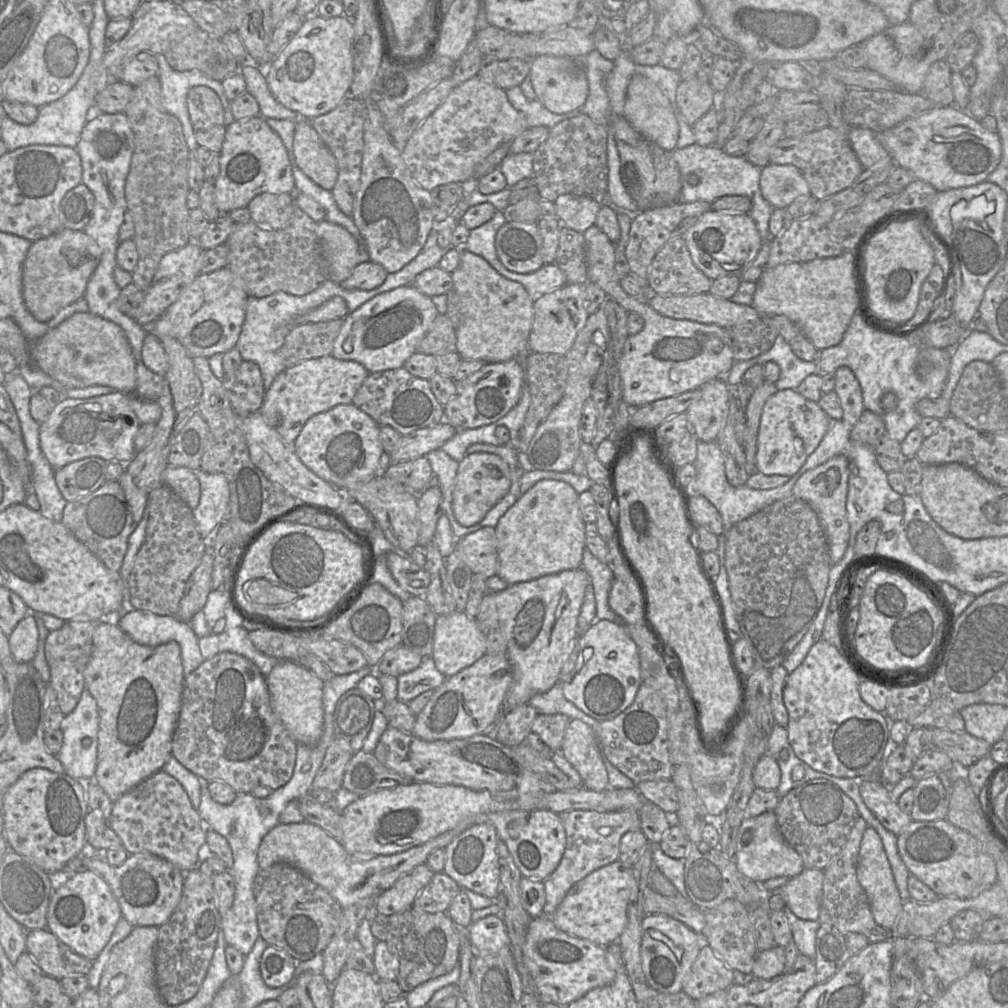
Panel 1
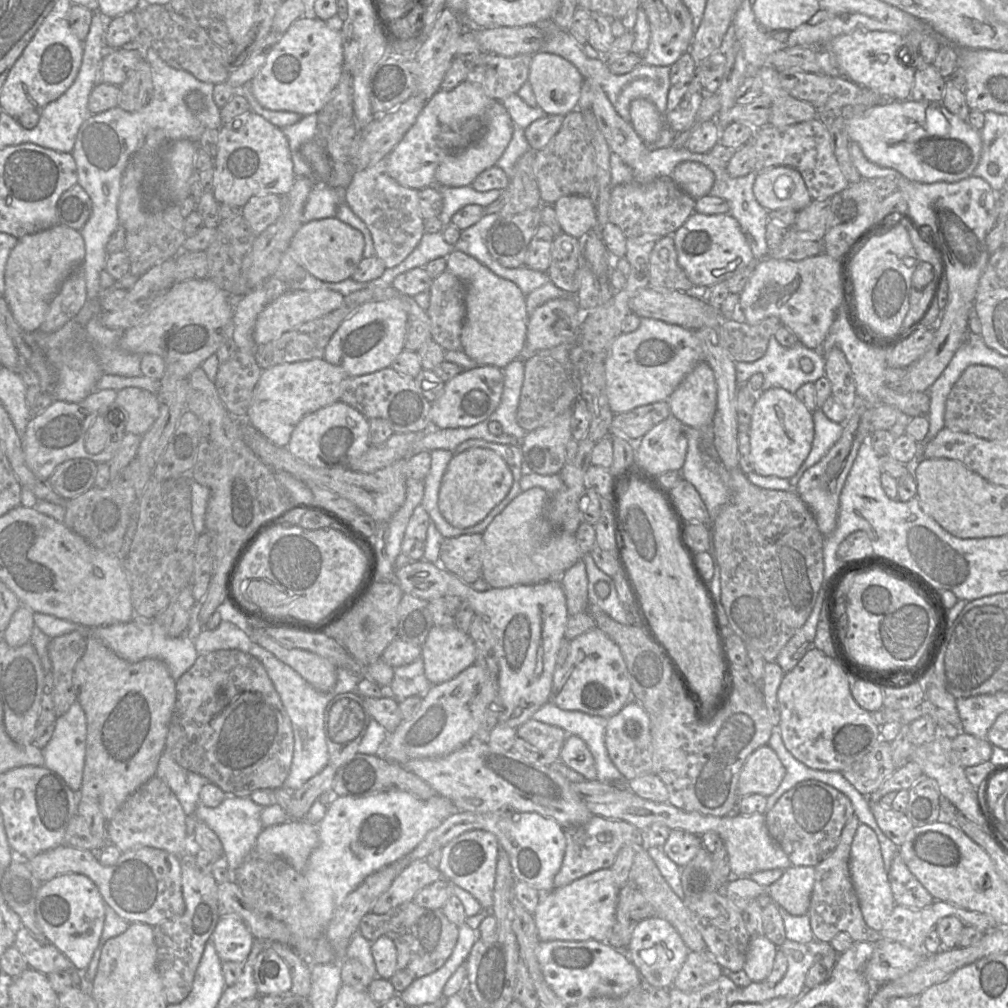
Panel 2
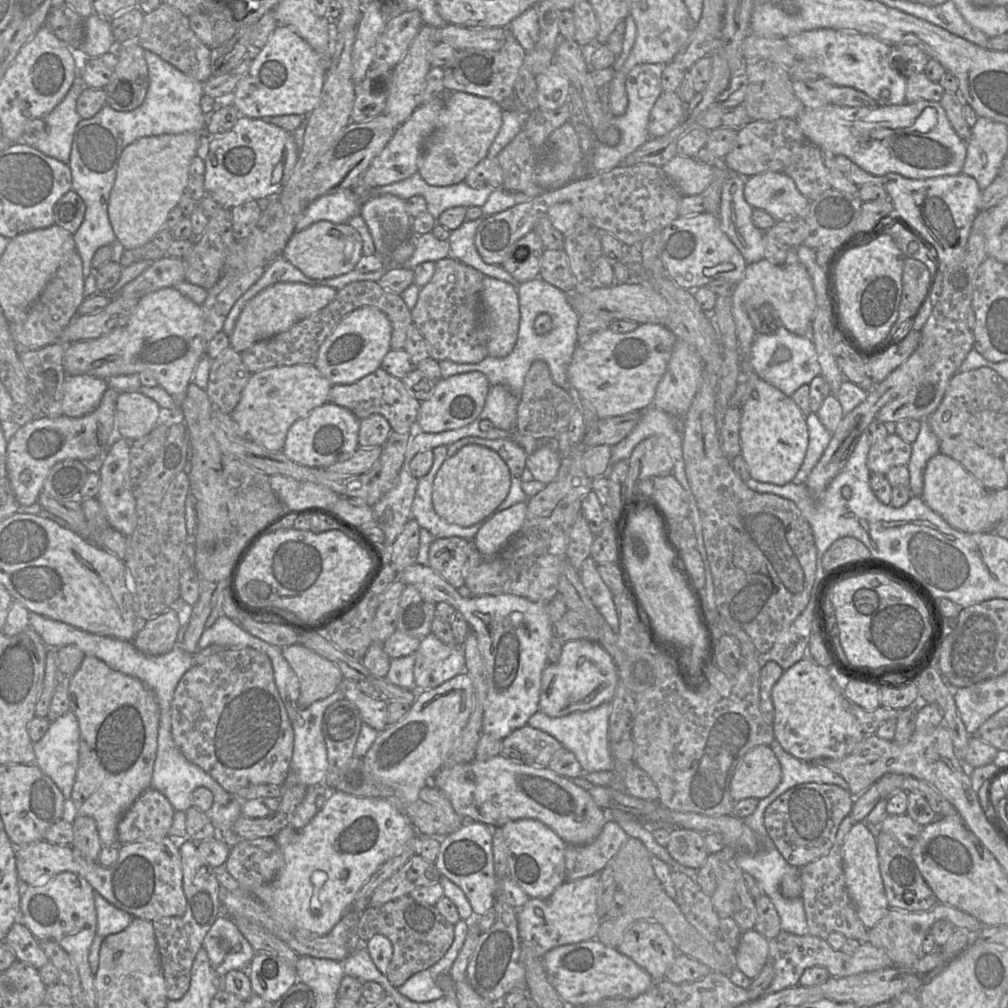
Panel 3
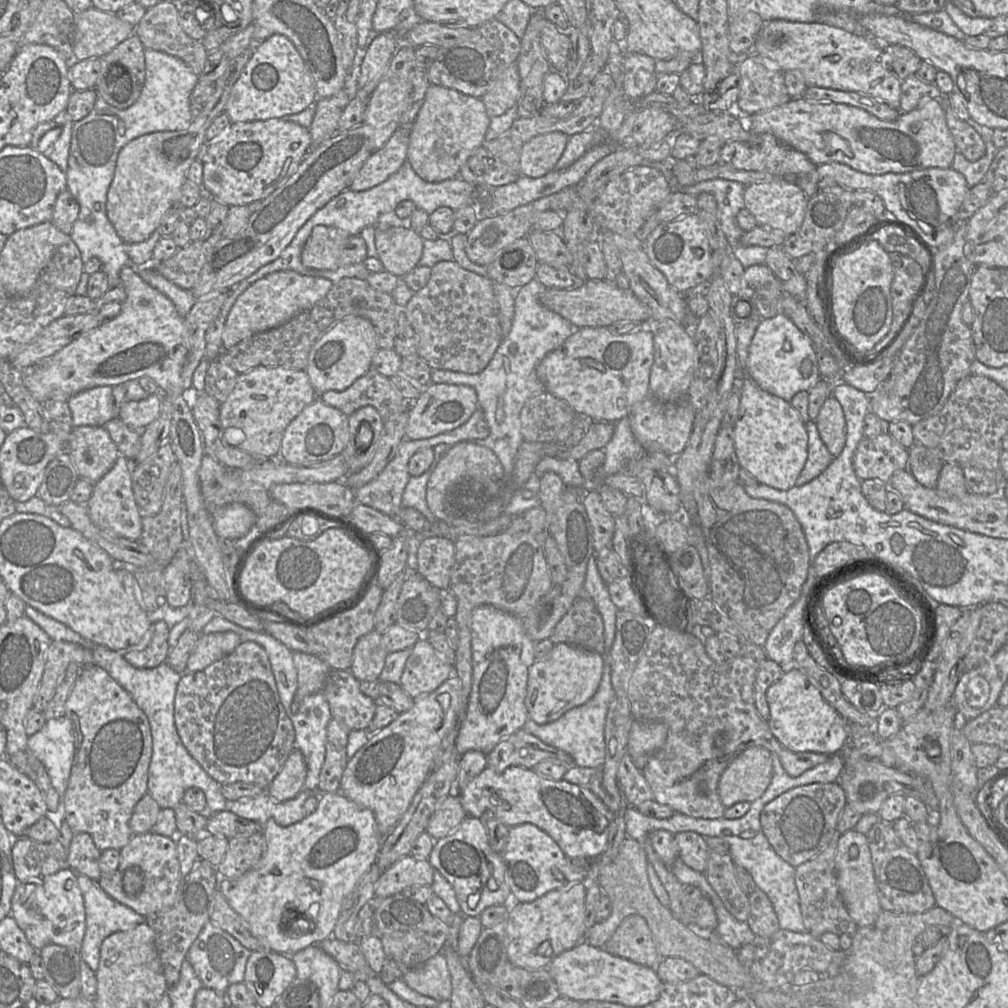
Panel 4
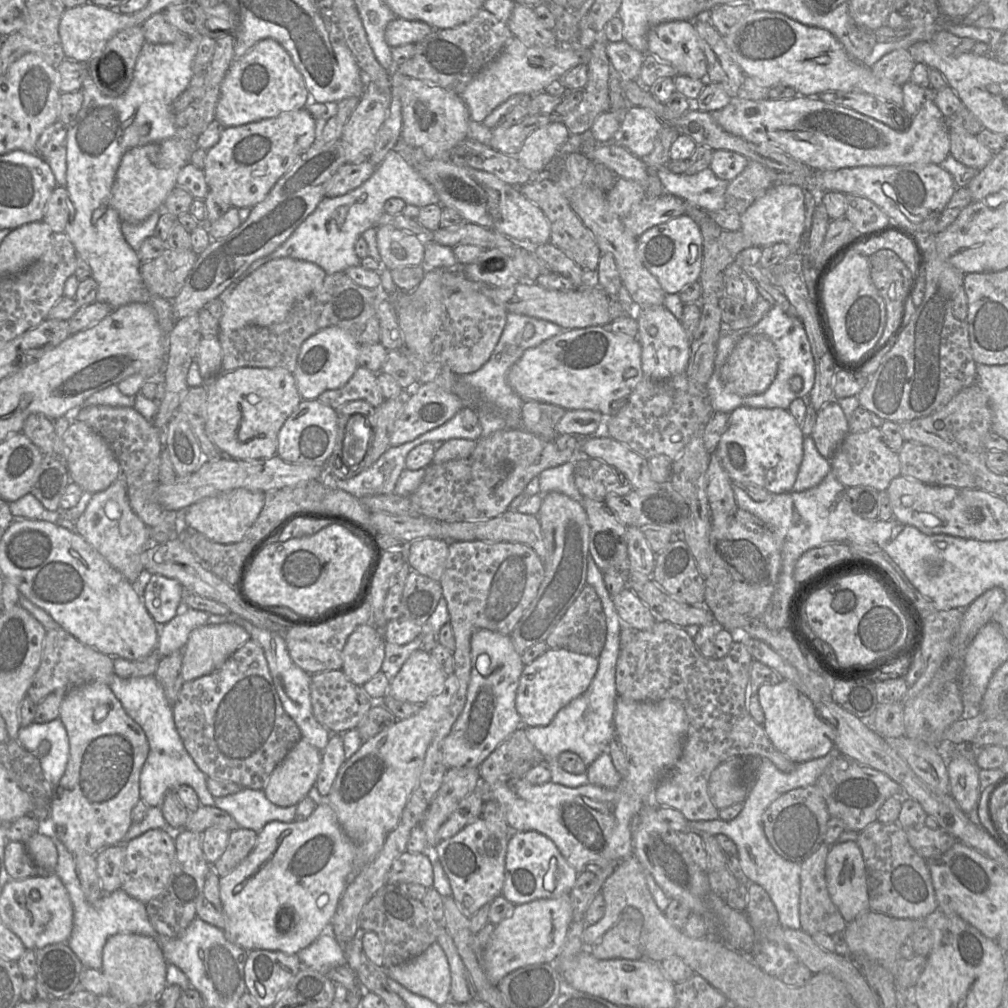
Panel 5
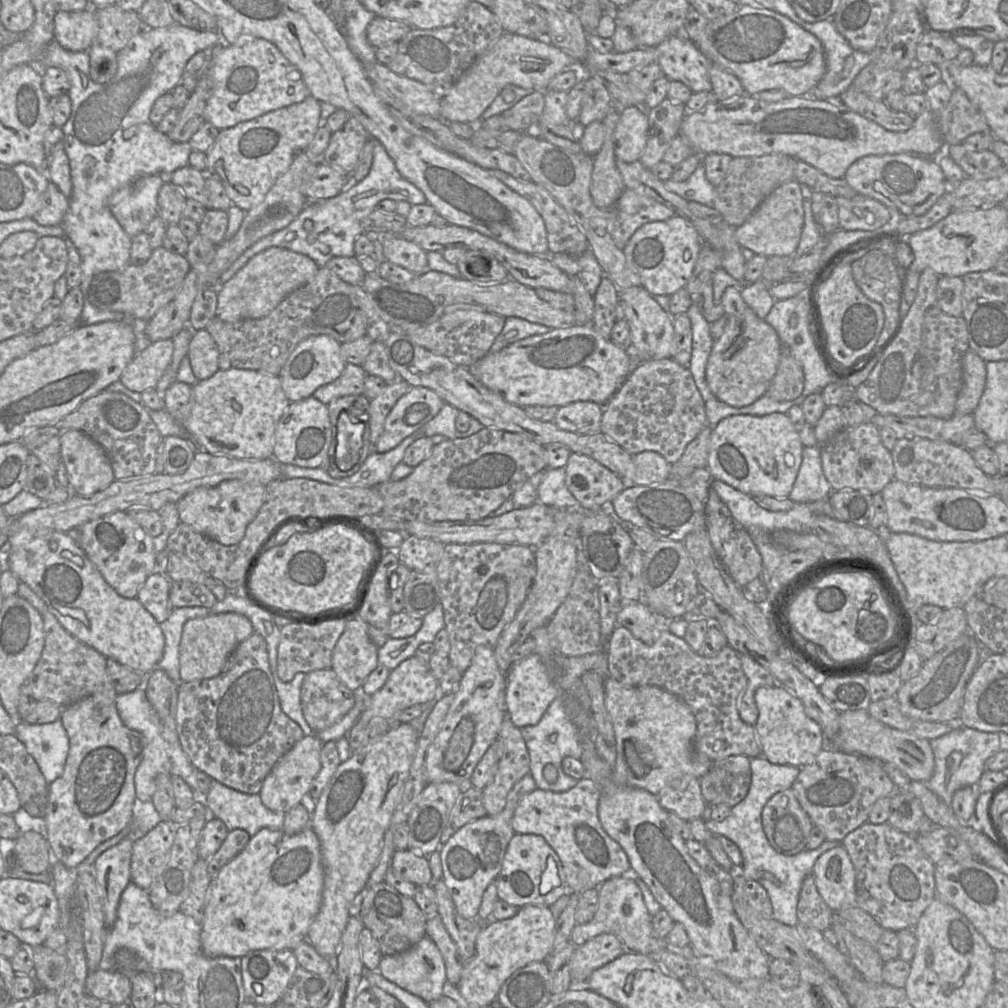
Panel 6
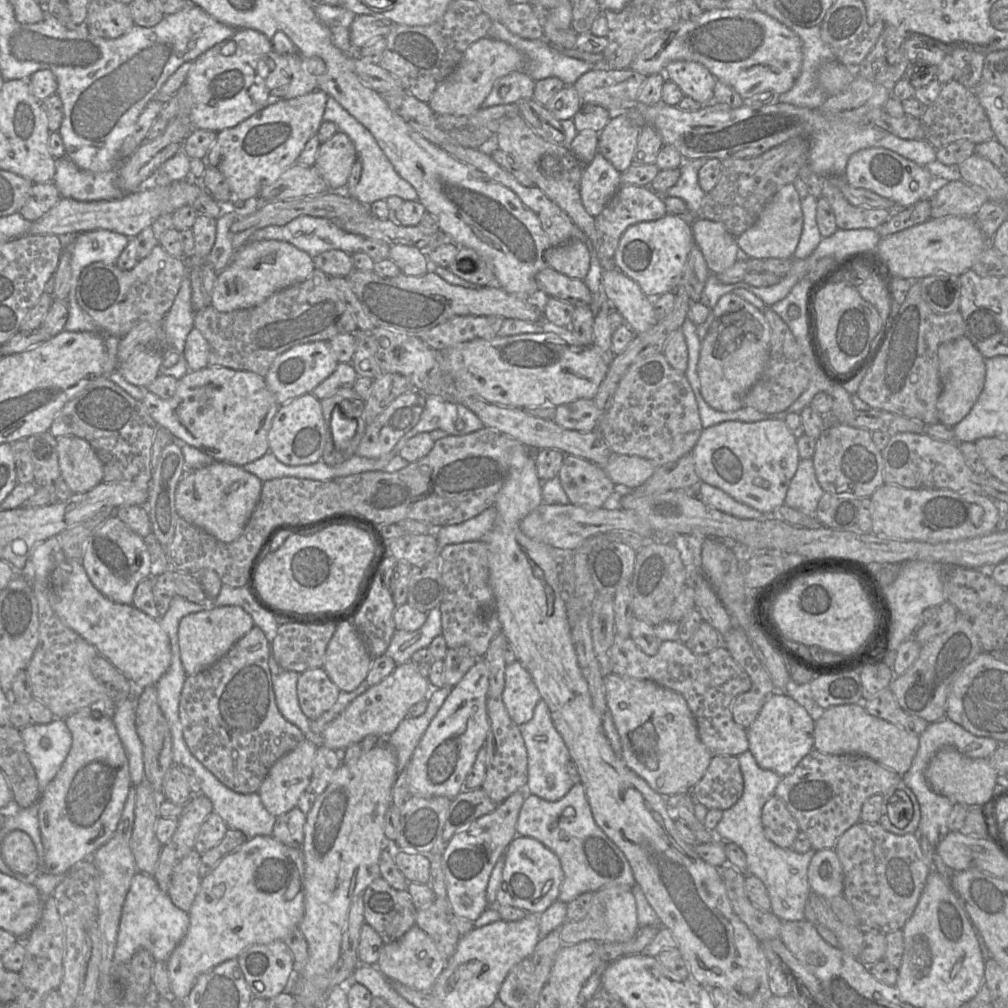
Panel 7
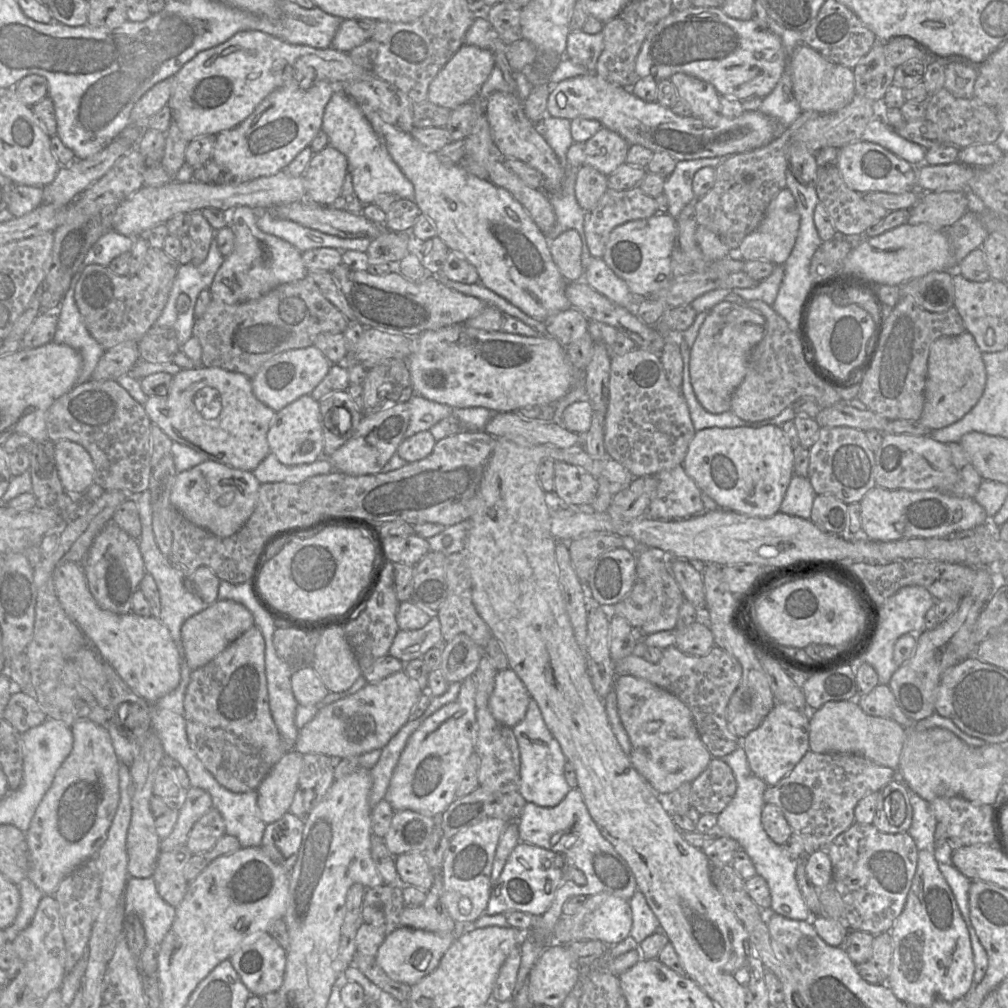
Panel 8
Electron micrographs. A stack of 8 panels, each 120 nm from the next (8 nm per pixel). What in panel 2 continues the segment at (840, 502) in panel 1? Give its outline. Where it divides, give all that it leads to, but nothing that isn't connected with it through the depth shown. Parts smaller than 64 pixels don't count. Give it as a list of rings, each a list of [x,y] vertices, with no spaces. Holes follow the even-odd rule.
[[[871,407],[854,408],[843,424],[840,439],[800,478],[796,492],[816,519],[820,532],[830,535],[837,526],[840,494],[864,437],[870,433]]]

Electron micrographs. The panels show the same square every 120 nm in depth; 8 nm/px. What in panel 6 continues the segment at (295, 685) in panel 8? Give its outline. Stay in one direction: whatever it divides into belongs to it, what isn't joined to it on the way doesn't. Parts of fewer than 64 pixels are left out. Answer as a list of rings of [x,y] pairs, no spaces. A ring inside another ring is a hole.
[[[331,668],[305,674],[301,686],[301,708],[310,727],[319,732],[340,721],[356,702],[355,691],[349,689]]]

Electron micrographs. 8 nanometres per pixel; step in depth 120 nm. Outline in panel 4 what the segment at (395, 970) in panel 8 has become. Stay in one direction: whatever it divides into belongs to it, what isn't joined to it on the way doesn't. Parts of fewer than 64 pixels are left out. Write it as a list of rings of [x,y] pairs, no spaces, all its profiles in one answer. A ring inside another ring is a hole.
[[[442,952],[429,958],[422,965],[411,969],[402,977],[412,990],[447,1003],[452,992],[451,975]]]

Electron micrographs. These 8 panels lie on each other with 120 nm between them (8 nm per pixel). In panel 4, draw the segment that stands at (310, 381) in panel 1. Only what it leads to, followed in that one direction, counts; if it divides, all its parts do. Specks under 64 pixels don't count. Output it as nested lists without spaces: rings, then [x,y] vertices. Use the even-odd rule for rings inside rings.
[[[256,366],[238,375],[230,395],[220,404],[221,429],[240,429],[244,440],[236,447],[255,459],[278,458],[287,426],[318,398],[306,370]]]

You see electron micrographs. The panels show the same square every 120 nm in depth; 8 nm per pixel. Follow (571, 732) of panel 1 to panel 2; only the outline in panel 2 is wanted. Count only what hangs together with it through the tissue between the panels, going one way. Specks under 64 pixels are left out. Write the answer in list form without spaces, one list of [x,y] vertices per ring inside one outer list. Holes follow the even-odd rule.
[[[567,735],[560,751],[559,760],[583,775],[586,780],[596,780],[595,759],[583,739]]]

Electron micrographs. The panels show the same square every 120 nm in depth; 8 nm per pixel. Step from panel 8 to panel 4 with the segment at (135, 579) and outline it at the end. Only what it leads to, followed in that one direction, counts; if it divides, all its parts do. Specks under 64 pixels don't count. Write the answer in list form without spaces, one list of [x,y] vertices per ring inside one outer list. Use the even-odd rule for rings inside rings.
[[[123,455],[118,456],[111,470],[94,483],[86,507],[91,521],[108,535],[119,535],[129,540],[139,541],[142,533],[142,517],[132,490],[131,461]]]

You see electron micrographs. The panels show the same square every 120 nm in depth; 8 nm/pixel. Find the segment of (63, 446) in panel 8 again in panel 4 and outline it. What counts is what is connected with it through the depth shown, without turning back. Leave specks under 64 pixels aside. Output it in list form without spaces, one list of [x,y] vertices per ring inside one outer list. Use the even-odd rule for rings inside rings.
[[[97,426],[73,427],[67,453],[80,477],[96,483],[114,466],[119,451],[107,430]]]

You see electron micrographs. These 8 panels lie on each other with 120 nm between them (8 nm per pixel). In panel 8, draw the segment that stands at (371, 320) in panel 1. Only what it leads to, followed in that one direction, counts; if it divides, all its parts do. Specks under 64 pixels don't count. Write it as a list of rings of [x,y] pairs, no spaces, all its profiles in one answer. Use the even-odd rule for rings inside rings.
[[[314,345],[291,349],[270,358],[251,379],[253,393],[258,400],[280,411],[303,395],[311,394],[327,375],[332,363]]]

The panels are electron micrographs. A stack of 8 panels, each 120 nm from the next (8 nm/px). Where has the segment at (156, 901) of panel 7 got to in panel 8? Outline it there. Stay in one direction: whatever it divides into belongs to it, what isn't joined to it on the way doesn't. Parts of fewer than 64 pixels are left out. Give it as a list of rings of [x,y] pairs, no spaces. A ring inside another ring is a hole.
[[[129,877],[124,896],[125,914],[135,913],[144,928],[146,944],[159,946],[171,928],[175,908],[158,894],[153,877]]]

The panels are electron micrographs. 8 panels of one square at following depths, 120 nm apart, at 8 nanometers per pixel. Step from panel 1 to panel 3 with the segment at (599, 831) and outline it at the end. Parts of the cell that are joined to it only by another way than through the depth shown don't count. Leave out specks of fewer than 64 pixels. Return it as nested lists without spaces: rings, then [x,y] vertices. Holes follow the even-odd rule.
[[[608,819],[598,837],[584,845],[565,847],[565,880],[573,881],[600,873],[629,836],[621,826]]]

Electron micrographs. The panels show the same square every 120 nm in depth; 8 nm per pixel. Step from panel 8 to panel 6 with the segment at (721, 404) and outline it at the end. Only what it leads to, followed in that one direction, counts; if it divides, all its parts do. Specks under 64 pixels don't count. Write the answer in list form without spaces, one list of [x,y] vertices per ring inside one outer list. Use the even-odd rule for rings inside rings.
[[[727,287],[720,303],[727,322],[723,334],[713,343],[705,377],[718,400],[740,408],[752,404],[766,393],[778,368],[782,344],[776,331],[744,302],[737,287]]]

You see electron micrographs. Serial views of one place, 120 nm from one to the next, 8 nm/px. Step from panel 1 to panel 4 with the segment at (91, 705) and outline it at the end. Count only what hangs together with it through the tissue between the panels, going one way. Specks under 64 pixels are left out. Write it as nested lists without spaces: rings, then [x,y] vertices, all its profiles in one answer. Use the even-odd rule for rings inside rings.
[[[67,716],[46,720],[38,732],[28,737],[27,749],[44,765],[53,788],[63,798],[75,754],[72,721]]]

